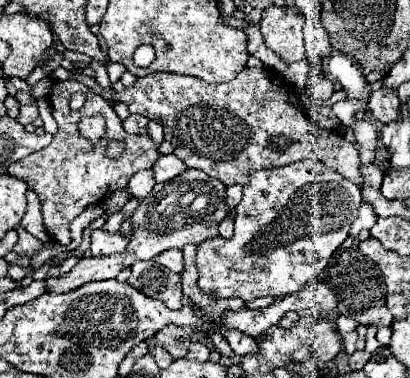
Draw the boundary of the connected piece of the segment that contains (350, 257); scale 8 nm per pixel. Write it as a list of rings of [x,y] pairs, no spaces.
[[[349,237],[335,257],[331,257],[331,265],[323,271],[323,277],[319,277],[327,287],[331,287],[337,293],[339,307],[337,311],[345,317],[355,319],[359,325],[375,325],[377,329],[391,325],[391,311],[387,309],[387,287],[383,285],[383,275],[375,267],[373,261],[369,261],[363,253],[359,253],[359,239]]]

